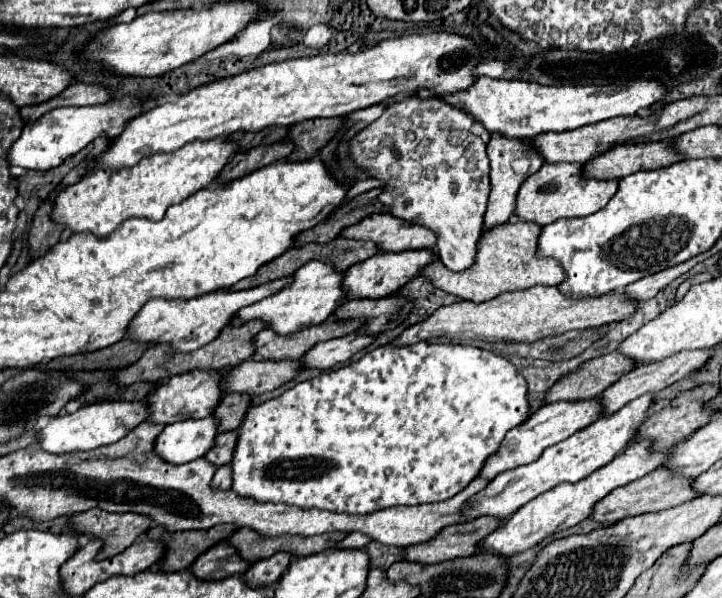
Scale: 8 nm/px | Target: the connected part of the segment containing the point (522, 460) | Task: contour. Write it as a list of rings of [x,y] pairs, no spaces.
[[[587,399],[587,401],[557,401],[557,403],[549,403],[549,405],[543,405],[541,409],[537,409],[531,417],[525,419],[525,423],[521,423],[519,427],[513,427],[503,443],[499,445],[499,451],[493,455],[491,461],[487,461],[483,465],[483,471],[479,471],[479,477],[483,479],[493,479],[495,475],[507,471],[507,469],[513,469],[517,465],[527,465],[531,461],[535,461],[545,447],[551,447],[563,439],[567,439],[569,435],[573,435],[575,431],[591,425],[597,417],[599,417],[599,403],[595,399]]]

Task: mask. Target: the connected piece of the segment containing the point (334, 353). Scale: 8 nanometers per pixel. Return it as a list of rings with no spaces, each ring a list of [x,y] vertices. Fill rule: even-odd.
[[[349,333],[339,339],[317,343],[307,351],[307,355],[301,357],[303,369],[331,369],[339,363],[345,363],[351,359],[357,351],[367,347],[375,337],[365,333]]]

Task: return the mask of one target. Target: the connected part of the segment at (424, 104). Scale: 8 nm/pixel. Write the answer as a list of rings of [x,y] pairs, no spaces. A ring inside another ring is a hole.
[[[411,95],[405,101],[391,103],[385,107],[383,115],[367,125],[363,131],[349,139],[349,159],[357,169],[365,171],[369,177],[383,181],[383,191],[377,197],[391,215],[423,225],[437,235],[437,251],[441,253],[443,263],[451,271],[463,271],[473,265],[475,245],[483,231],[483,215],[487,209],[487,199],[491,191],[489,183],[489,159],[487,143],[471,133],[475,119],[459,107],[445,103],[441,97],[419,97]]]

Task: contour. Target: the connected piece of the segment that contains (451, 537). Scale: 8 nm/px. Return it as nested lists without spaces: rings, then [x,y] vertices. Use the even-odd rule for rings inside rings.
[[[479,517],[473,521],[463,521],[463,523],[445,527],[443,531],[439,531],[439,535],[435,535],[427,543],[417,543],[417,545],[405,547],[403,557],[407,561],[423,563],[423,565],[441,563],[441,561],[455,559],[455,557],[469,557],[477,551],[477,543],[485,535],[495,531],[497,525],[499,525],[499,519]],[[421,557],[425,557],[425,559],[421,559]],[[415,559],[419,559],[419,561],[415,561]]]

